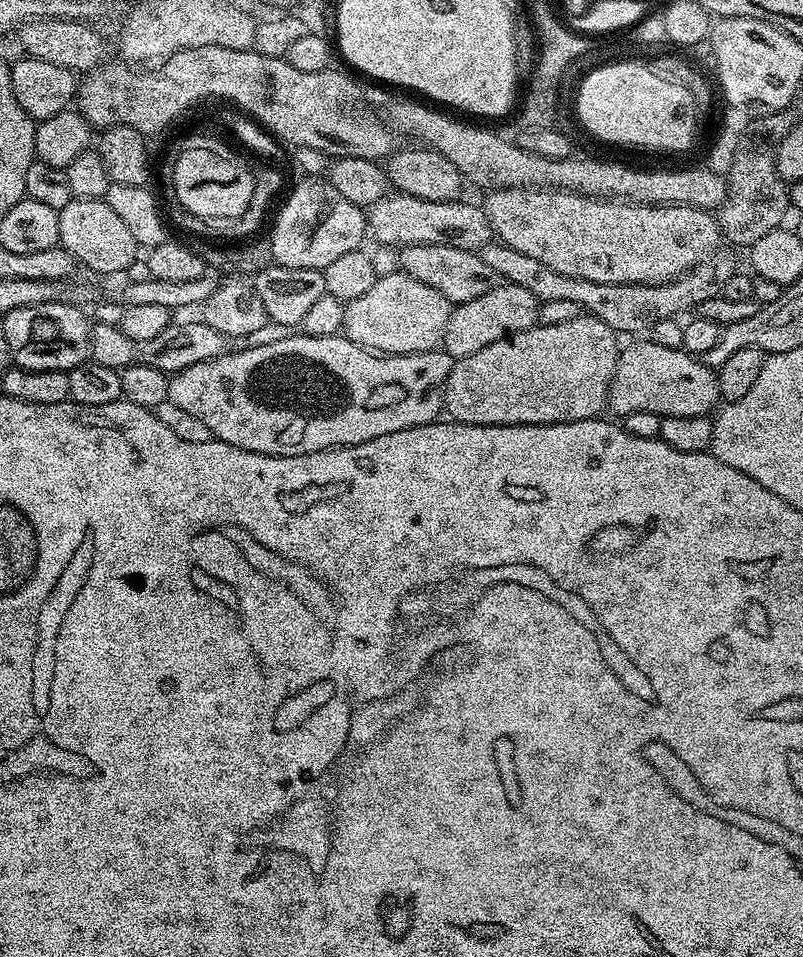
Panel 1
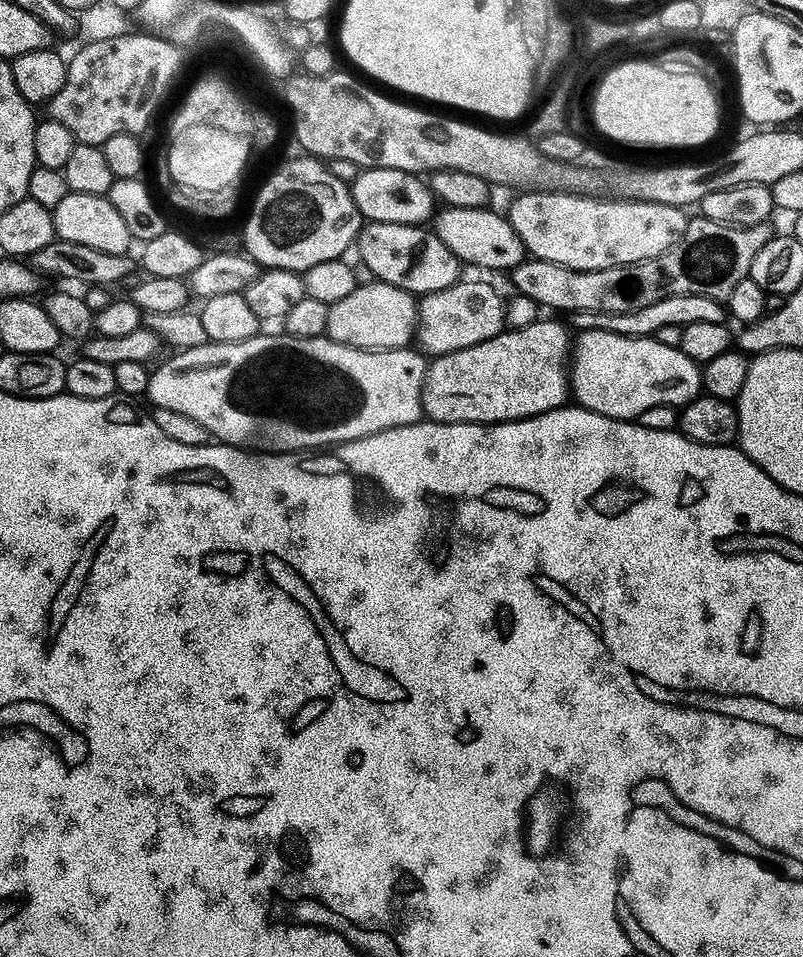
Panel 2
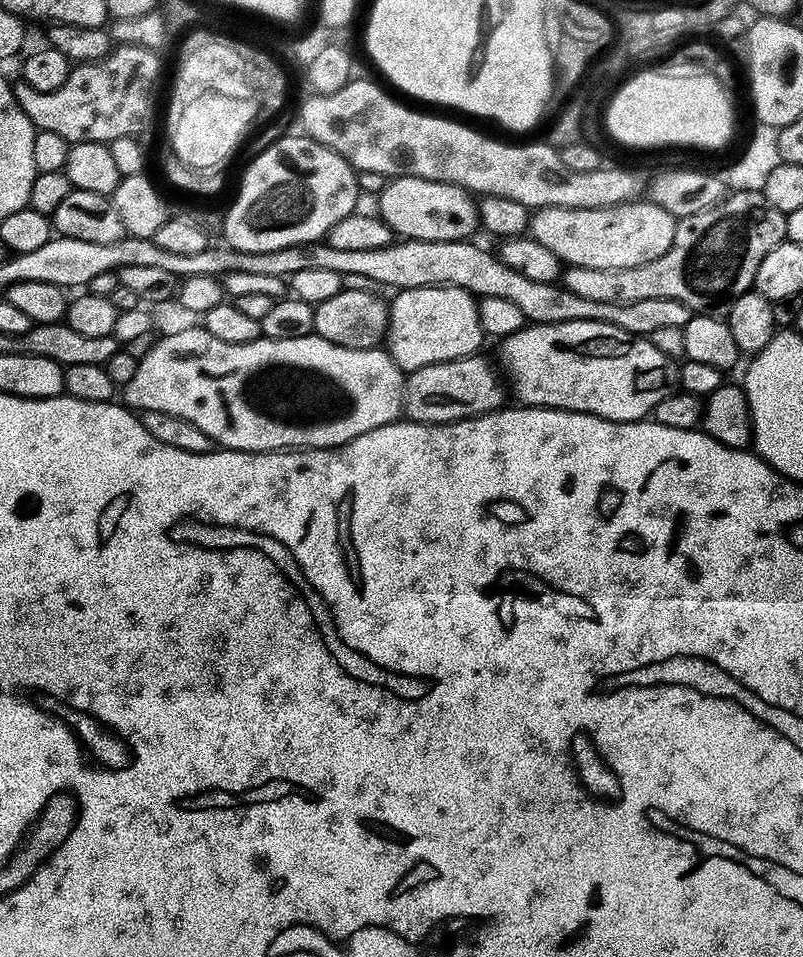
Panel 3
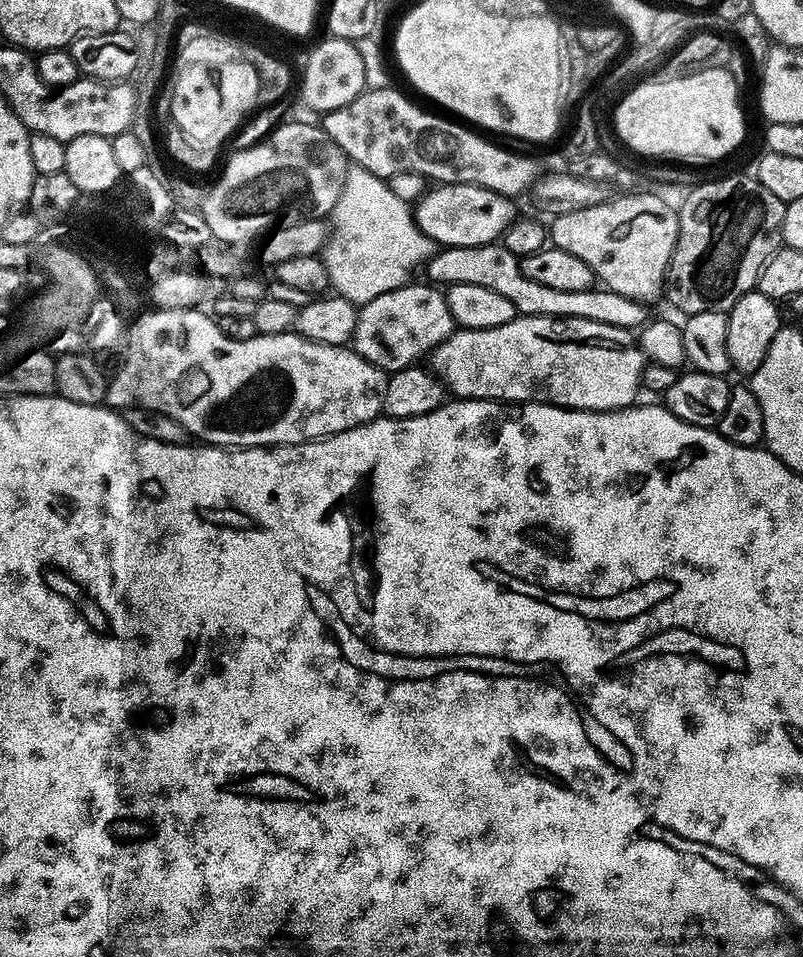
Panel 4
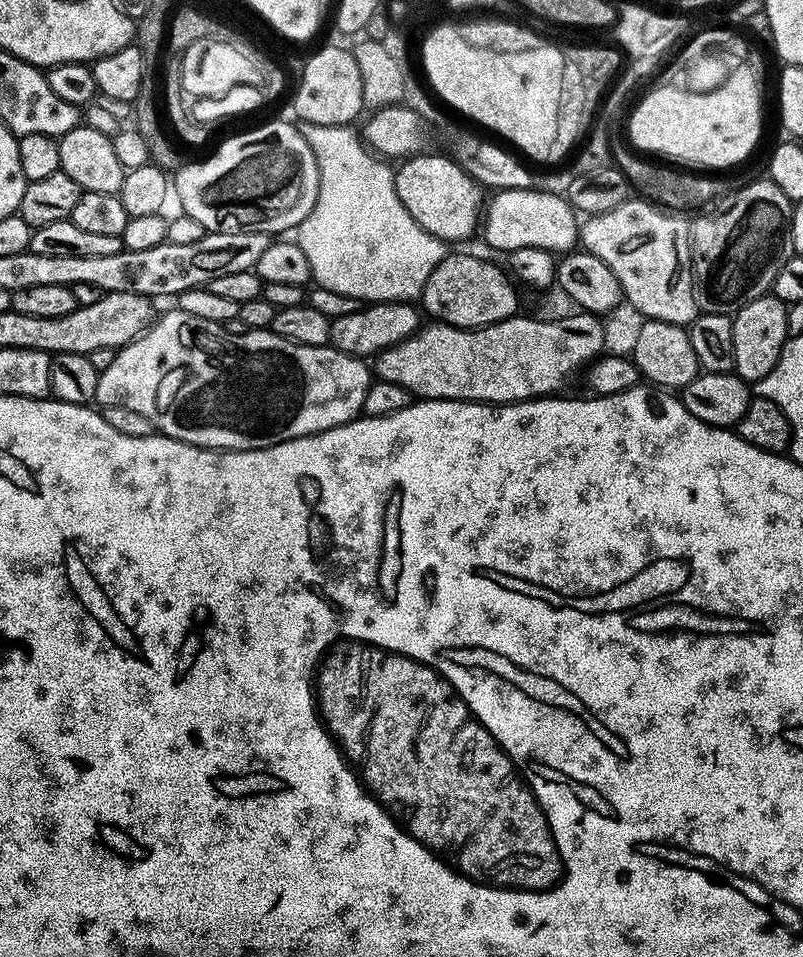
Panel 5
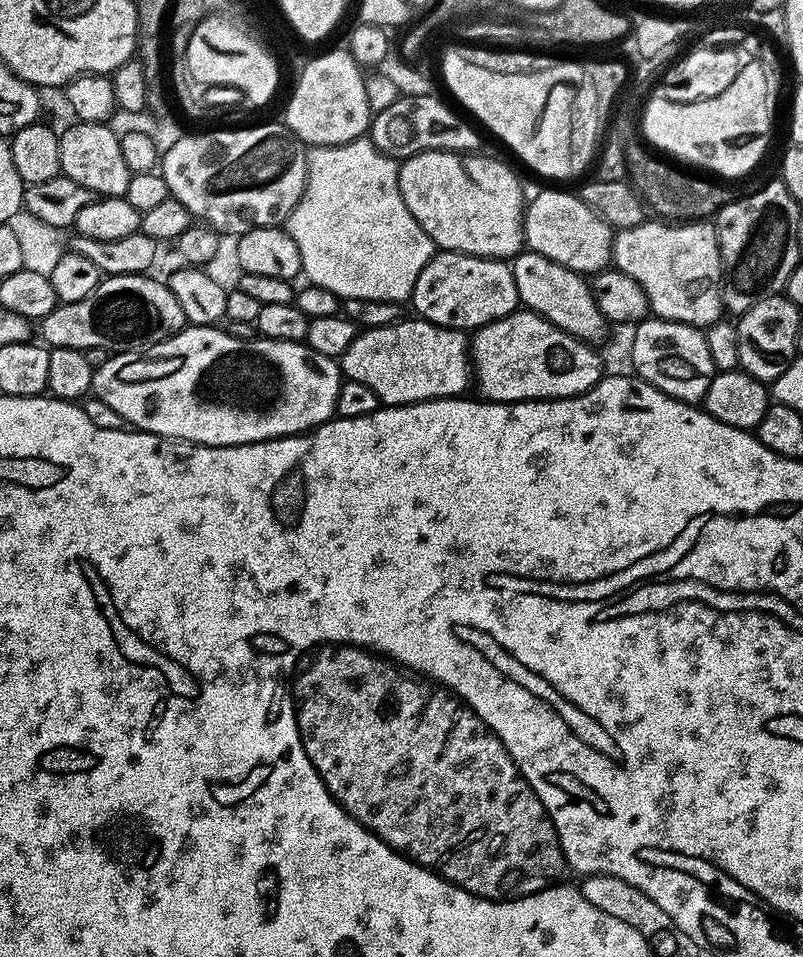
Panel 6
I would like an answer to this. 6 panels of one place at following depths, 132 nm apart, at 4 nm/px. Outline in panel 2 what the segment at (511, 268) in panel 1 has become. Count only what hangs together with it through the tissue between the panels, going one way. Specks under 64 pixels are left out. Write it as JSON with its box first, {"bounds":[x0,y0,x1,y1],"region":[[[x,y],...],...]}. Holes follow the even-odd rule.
{"bounds":[510,214,774,314],"region":[[[699,214],[689,219],[684,227],[684,233],[668,248],[664,255],[655,256],[642,262],[614,266],[606,270],[574,270],[562,266],[558,262],[525,258],[518,266],[514,266],[510,273],[513,289],[517,293],[536,300],[538,305],[545,309],[553,308],[556,312],[605,312],[606,314],[626,314],[630,310],[643,310],[653,302],[662,302],[662,298],[674,294],[702,294],[706,298],[727,301],[730,290],[738,286],[738,282],[748,279],[750,262],[754,262],[754,254],[766,246],[774,232],[768,224],[759,224],[749,228],[733,228],[731,224],[722,224],[708,220]]]}

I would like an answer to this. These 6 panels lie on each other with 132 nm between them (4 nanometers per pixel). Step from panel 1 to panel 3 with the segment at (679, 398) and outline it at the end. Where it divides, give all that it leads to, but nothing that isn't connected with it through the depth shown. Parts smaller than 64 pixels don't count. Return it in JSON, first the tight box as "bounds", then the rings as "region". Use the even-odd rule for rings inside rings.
{"bounds":[501,320,677,424],"region":[[[575,320],[528,324],[503,337],[501,369],[523,407],[561,408],[589,412],[623,424],[655,413],[658,402],[677,391],[677,361],[651,344],[644,334],[627,332],[606,322]]]}

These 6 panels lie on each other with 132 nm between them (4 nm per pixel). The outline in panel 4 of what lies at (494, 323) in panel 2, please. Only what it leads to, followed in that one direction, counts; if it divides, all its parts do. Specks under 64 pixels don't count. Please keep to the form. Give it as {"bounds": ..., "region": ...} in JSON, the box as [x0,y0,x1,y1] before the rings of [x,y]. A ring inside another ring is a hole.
{"bounds":[350,282,457,374],"region":[[[409,282],[386,294],[378,294],[378,298],[370,298],[370,302],[359,305],[356,313],[355,330],[350,341],[352,350],[363,360],[389,374],[415,365],[419,361],[418,358],[429,355],[435,347],[448,339],[457,327],[456,319],[450,314],[447,295],[431,283],[416,283]]]}

